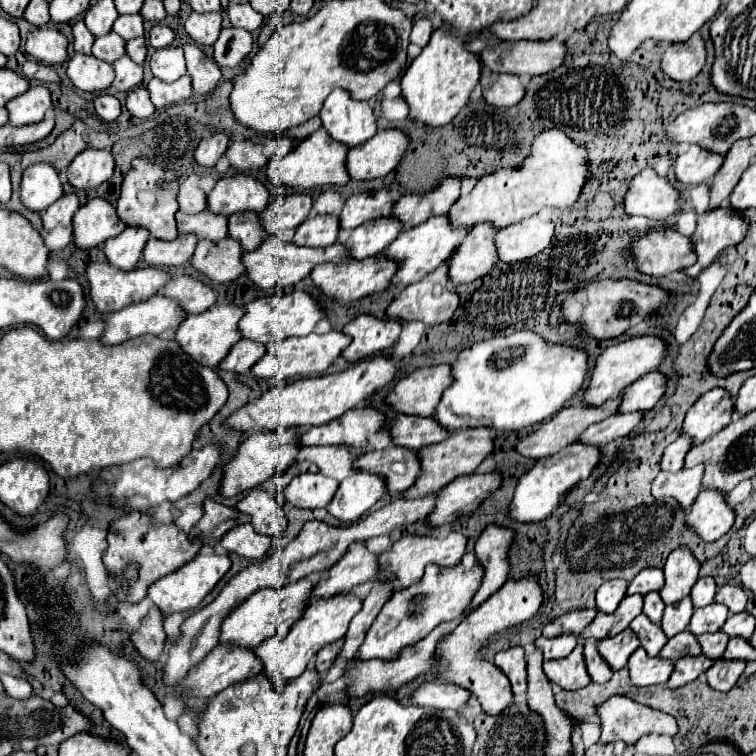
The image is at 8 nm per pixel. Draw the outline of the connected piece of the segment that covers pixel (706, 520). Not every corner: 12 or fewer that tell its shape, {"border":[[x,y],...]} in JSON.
{"border":[[704,490],[684,518],[704,542],[722,538],[734,510]]}

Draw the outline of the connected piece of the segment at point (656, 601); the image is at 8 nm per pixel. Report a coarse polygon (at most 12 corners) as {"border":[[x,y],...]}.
{"border":[[660,594],[644,596],[642,614],[652,622],[660,622],[664,614],[664,602]]}

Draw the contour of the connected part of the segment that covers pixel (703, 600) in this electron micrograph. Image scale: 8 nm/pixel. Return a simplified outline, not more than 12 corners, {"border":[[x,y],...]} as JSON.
{"border":[[706,576],[690,592],[694,608],[714,602],[716,582]]}

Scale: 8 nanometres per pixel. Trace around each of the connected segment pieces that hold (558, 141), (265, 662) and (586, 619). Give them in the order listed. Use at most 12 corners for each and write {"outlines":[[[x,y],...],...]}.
{"outlines":[[[544,130],[522,168],[480,178],[452,228],[506,228],[572,206],[586,150]],[[362,600],[310,602],[284,640],[256,646],[274,690],[344,638]],[[572,610],[542,630],[552,638],[564,632],[580,634],[596,610]]]}

